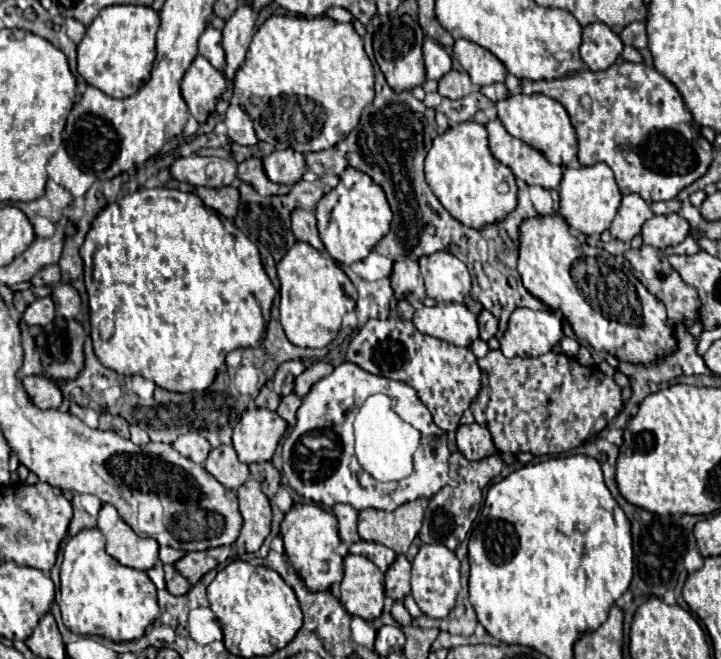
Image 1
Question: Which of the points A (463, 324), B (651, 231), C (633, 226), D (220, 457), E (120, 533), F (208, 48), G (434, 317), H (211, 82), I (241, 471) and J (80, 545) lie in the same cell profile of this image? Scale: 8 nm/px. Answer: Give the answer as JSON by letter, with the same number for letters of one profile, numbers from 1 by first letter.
{"A":1,"B":2,"C":3,"D":4,"E":5,"F":6,"G":1,"H":7,"I":4,"J":8}

